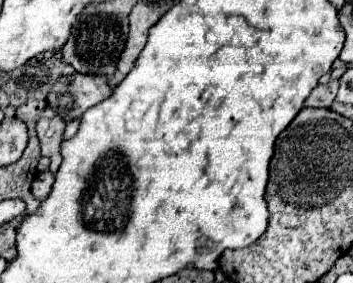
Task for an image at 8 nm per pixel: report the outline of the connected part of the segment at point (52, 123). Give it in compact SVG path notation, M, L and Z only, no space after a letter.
M40 118L36 124L36 132L40 138L40 146L42 146L42 156L50 158L50 172L54 174L60 166L60 152L58 146L62 142L64 136L64 128L66 122L62 118Z

